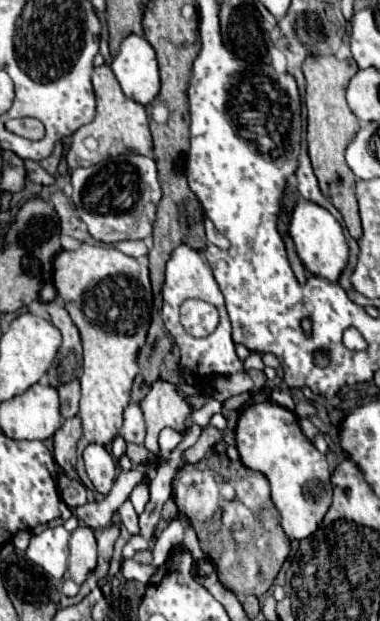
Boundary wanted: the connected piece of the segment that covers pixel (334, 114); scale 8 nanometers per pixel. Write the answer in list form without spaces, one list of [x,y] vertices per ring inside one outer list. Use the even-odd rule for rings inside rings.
[[[308,56],[304,62],[306,76],[306,108],[308,108],[308,152],[314,166],[314,174],[320,182],[320,188],[330,196],[336,210],[342,214],[346,228],[352,238],[362,236],[358,202],[354,196],[354,172],[350,172],[344,152],[350,140],[354,140],[360,124],[358,118],[346,104],[344,92],[348,80],[358,72],[358,66],[352,58],[338,60],[336,56]]]

